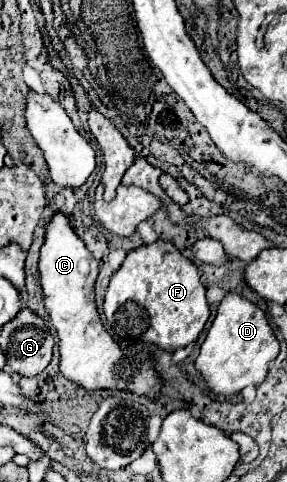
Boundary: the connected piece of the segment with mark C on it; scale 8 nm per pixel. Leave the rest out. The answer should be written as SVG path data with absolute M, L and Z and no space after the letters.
M60 212L48 224L46 242L40 250L38 270L40 270L40 284L44 290L44 306L60 338L58 348L60 348L62 376L76 382L88 392L118 390L120 360L124 360L124 350L106 332L96 310L96 298L92 290L98 276L98 260L92 258L86 244L70 228L68 218Z

